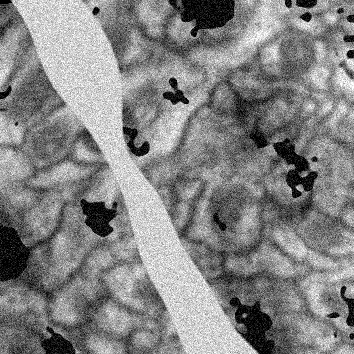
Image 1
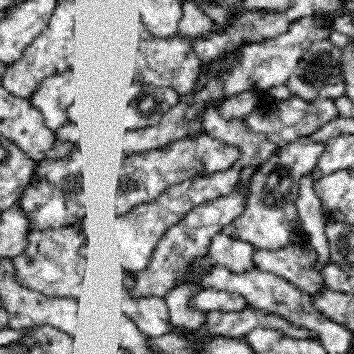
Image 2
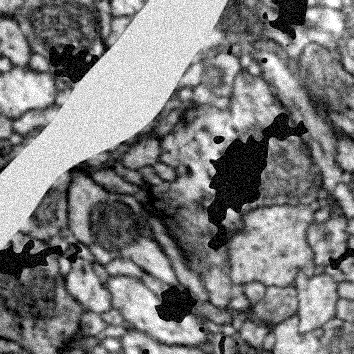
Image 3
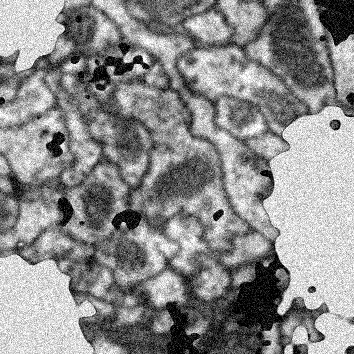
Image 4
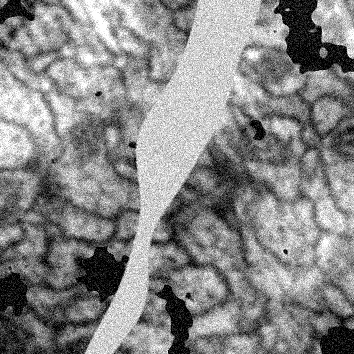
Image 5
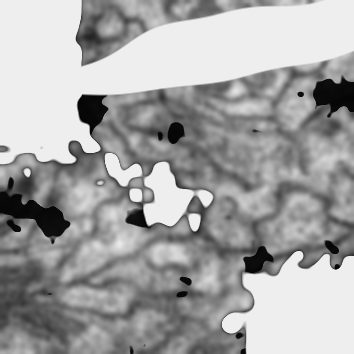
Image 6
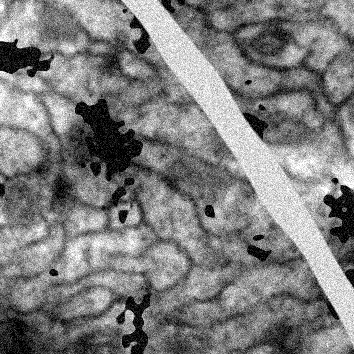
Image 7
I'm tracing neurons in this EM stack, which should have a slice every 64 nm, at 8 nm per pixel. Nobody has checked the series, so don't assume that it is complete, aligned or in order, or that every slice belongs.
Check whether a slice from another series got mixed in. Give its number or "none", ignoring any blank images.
3

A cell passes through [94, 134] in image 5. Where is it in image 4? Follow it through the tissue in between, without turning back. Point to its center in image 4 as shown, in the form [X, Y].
[93, 211]

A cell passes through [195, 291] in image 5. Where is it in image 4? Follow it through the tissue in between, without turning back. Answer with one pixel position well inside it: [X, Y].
[165, 322]

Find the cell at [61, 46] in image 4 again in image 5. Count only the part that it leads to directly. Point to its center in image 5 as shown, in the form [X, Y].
[86, 49]

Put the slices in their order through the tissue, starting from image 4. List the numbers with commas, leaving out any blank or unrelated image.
4, 1, 6, 2, 7, 5

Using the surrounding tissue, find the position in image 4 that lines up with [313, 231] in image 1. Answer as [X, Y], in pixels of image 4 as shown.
[7, 208]

